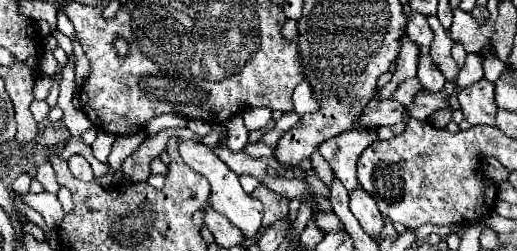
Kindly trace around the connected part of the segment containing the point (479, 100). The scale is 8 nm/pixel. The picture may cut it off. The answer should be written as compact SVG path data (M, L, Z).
M480 79L460 91L460 109L470 125L494 125L496 103L494 85L488 79Z

